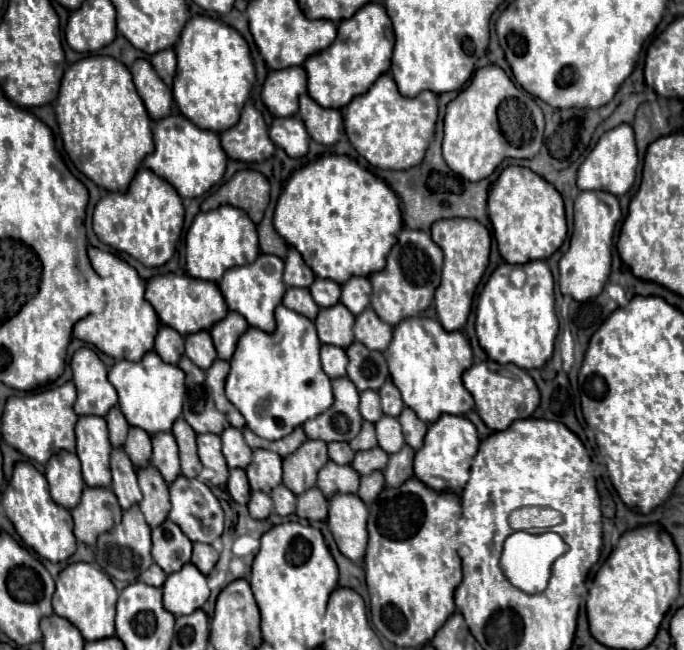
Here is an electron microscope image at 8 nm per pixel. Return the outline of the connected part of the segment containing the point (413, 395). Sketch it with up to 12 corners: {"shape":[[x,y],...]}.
{"shape":[[403,320],[385,350],[405,406],[463,416],[473,352],[461,332]]}

